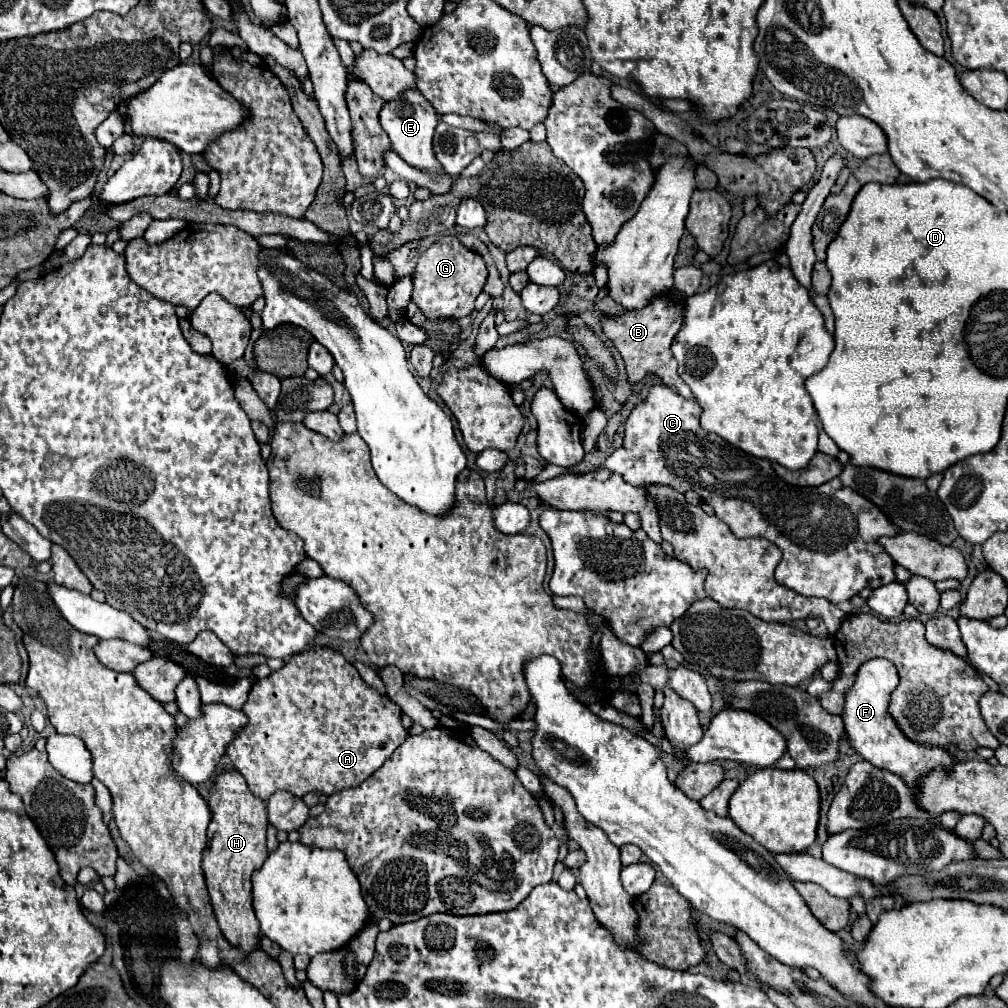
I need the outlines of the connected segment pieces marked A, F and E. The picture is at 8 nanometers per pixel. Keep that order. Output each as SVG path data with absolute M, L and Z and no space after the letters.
M312 646L288 658L286 664L280 670L272 670L268 678L256 680L242 712L248 716L248 724L228 744L226 754L234 768L246 778L254 796L262 800L268 800L276 790L288 790L296 796L308 792L330 796L344 788L356 788L404 742L400 706L370 688L340 652L324 646Z
M874 658L874 660L864 662L856 670L854 686L846 692L842 720L844 720L846 740L864 760L868 760L870 764L874 764L878 768L898 774L908 786L912 786L918 782L918 778L928 774L934 766L942 764L944 768L948 768L954 760L944 748L920 746L920 744L908 740L900 732L900 728L896 726L896 722L892 720L892 716L888 712L888 698L890 698L890 692L896 688L896 682L898 682L896 668L888 660Z
M412 88L412 92L404 92L404 96L398 96L396 100L386 102L384 108L380 110L380 124L386 130L386 134L390 136L392 148L396 150L396 154L402 160L406 160L414 168L444 174L444 170L440 168L440 162L436 160L434 150L432 150L432 136L434 136L434 128L438 124L438 114L432 108L432 104L420 94L418 88Z

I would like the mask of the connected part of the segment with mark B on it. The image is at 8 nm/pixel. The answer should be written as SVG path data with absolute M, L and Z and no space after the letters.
M660 296L642 310L632 310L622 316L608 316L602 320L604 336L610 338L614 342L614 348L622 354L632 384L640 382L646 374L656 374L658 378L662 378L662 384L676 390L684 398L692 398L690 388L680 378L676 358L672 356L670 350L670 344L682 326L682 318L684 318L684 306L674 304L668 296Z

